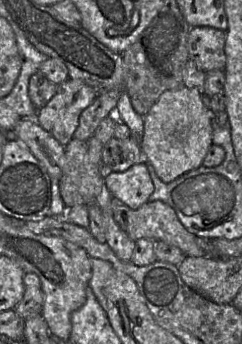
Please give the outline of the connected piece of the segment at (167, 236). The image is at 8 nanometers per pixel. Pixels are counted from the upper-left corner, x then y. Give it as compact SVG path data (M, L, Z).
M113 197L111 200L111 209L114 220L134 241L139 239L149 239L154 242L162 241L179 248L186 257L217 257L210 241L212 239L200 238L190 233L181 224L175 211L160 200L146 202L134 210Z

